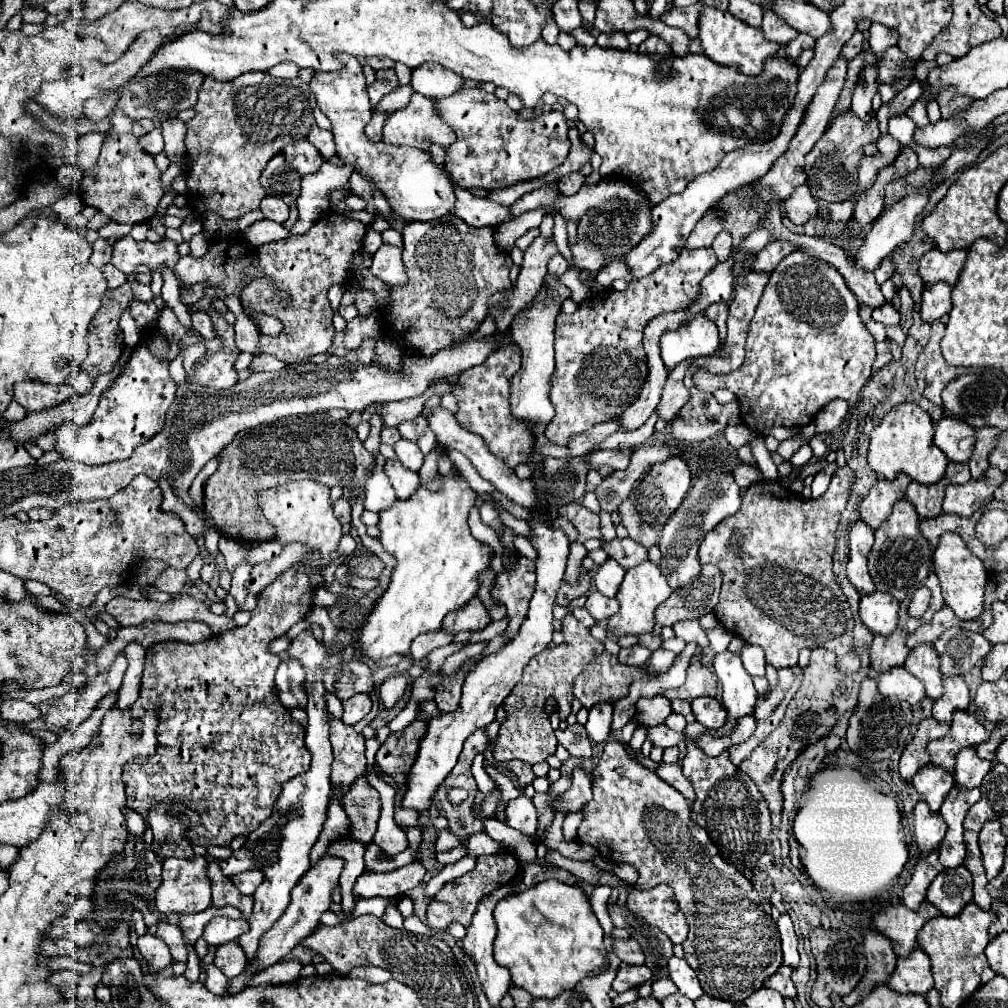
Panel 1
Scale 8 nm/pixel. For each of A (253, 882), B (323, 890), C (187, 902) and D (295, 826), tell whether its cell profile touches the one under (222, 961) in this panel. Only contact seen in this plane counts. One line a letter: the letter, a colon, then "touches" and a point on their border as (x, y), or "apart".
A: apart
B: touches (240, 973)
C: apart
D: touches (242, 950)

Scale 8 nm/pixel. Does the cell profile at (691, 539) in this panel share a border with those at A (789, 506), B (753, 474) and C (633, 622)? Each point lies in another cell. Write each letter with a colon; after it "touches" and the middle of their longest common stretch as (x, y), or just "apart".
A: touches (713, 528)
B: touches (734, 479)
C: touches (665, 577)

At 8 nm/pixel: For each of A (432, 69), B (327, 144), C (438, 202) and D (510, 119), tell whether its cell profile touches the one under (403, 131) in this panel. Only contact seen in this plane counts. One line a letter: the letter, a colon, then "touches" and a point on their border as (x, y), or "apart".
A: touches (424, 95)
B: apart
C: touches (405, 145)
D: touches (446, 123)

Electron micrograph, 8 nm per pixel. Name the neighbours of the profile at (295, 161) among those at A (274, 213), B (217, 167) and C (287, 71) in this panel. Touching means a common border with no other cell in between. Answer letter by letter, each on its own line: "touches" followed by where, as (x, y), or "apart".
A: apart
B: touches (293, 142)
C: apart

